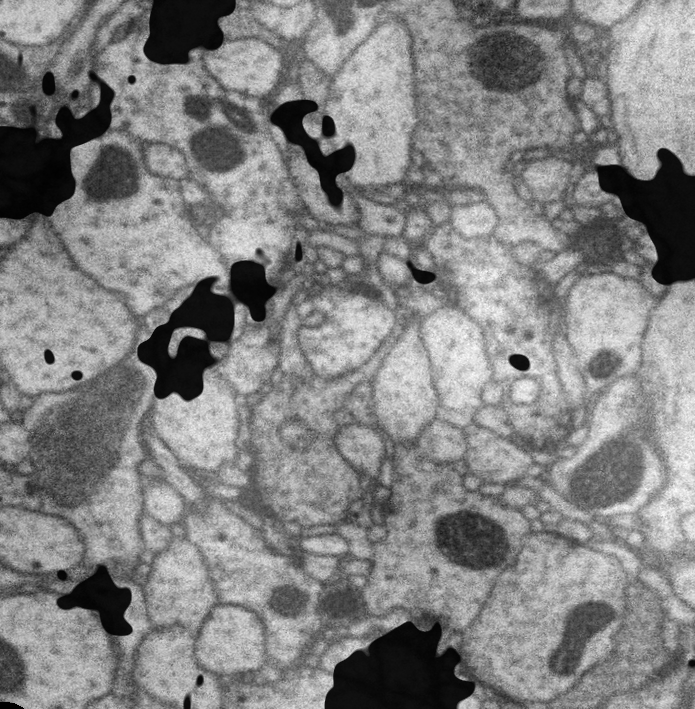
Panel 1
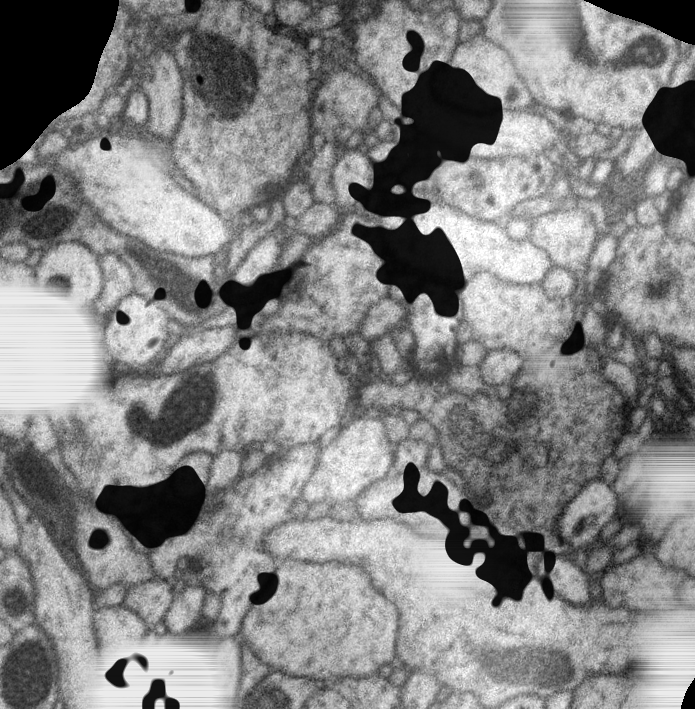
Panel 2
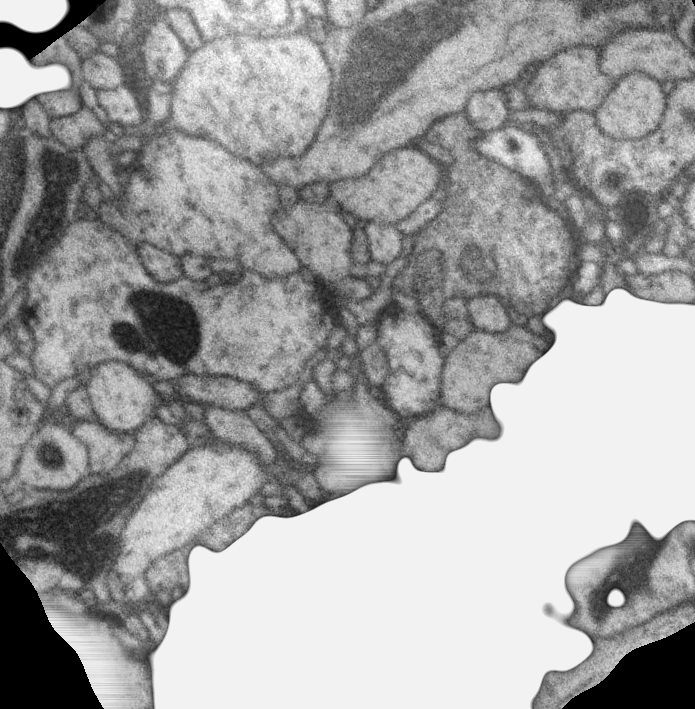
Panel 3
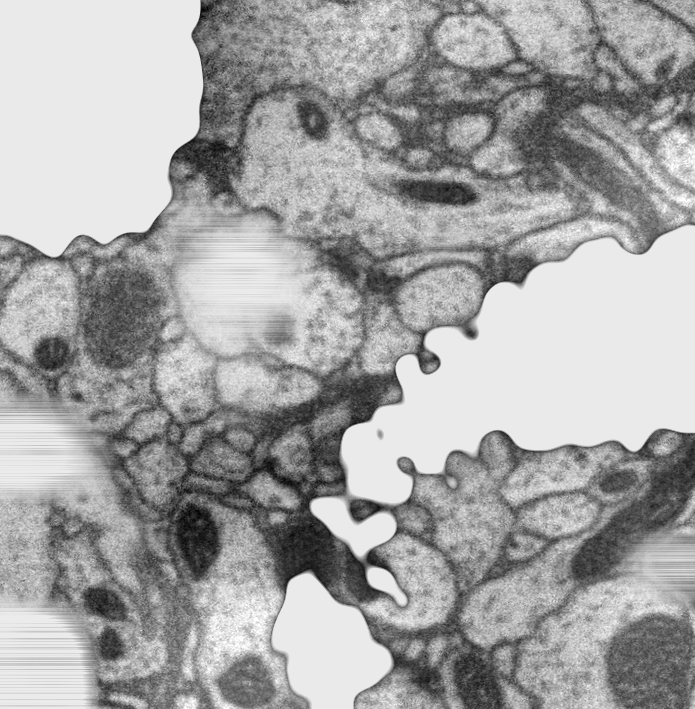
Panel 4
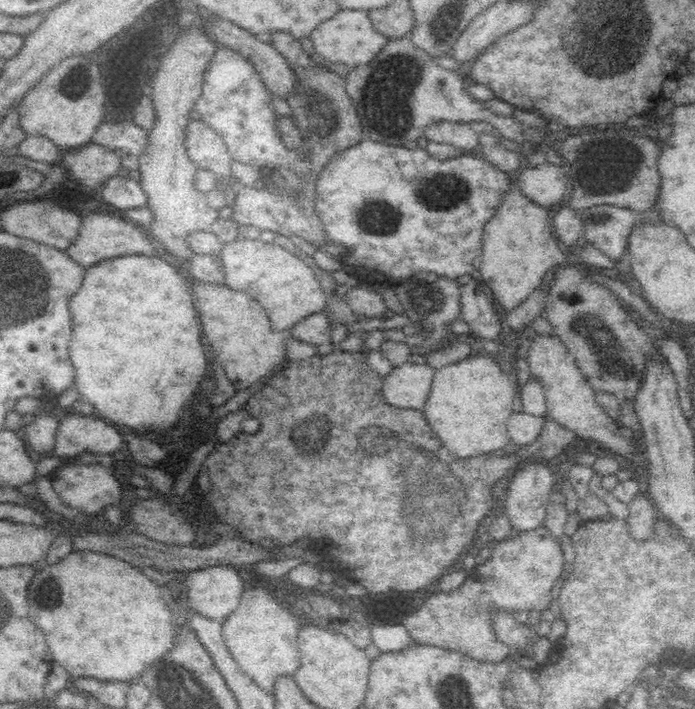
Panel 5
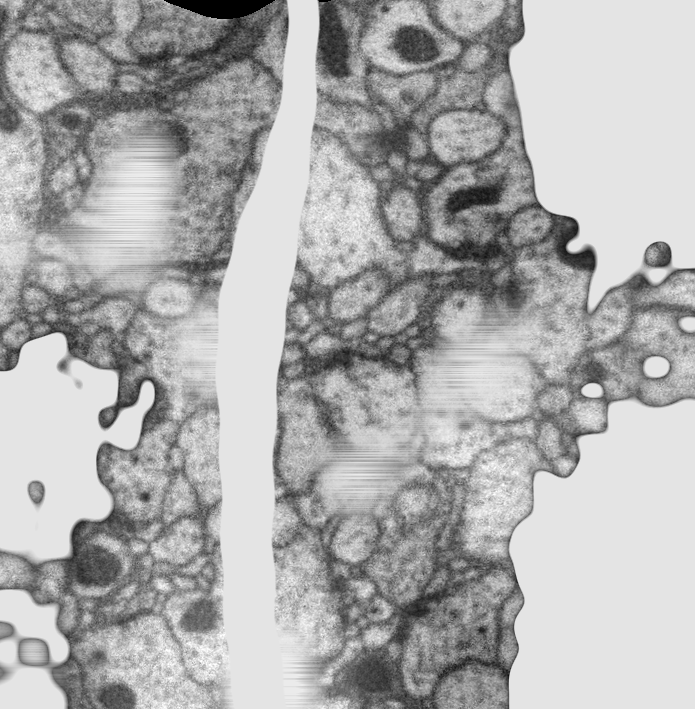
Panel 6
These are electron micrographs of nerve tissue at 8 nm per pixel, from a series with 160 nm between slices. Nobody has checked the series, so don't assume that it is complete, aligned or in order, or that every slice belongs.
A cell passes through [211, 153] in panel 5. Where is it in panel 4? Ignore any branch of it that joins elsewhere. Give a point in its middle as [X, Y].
[464, 133]

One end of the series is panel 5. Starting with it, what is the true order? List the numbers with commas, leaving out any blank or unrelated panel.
5, 2, 3, 1, 6, 4

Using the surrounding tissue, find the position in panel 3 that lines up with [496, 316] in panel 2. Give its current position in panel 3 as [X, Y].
[479, 362]

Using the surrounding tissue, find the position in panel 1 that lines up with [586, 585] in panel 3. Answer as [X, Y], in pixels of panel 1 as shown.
[635, 394]

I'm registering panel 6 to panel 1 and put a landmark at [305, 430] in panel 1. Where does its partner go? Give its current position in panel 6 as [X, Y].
[408, 502]

